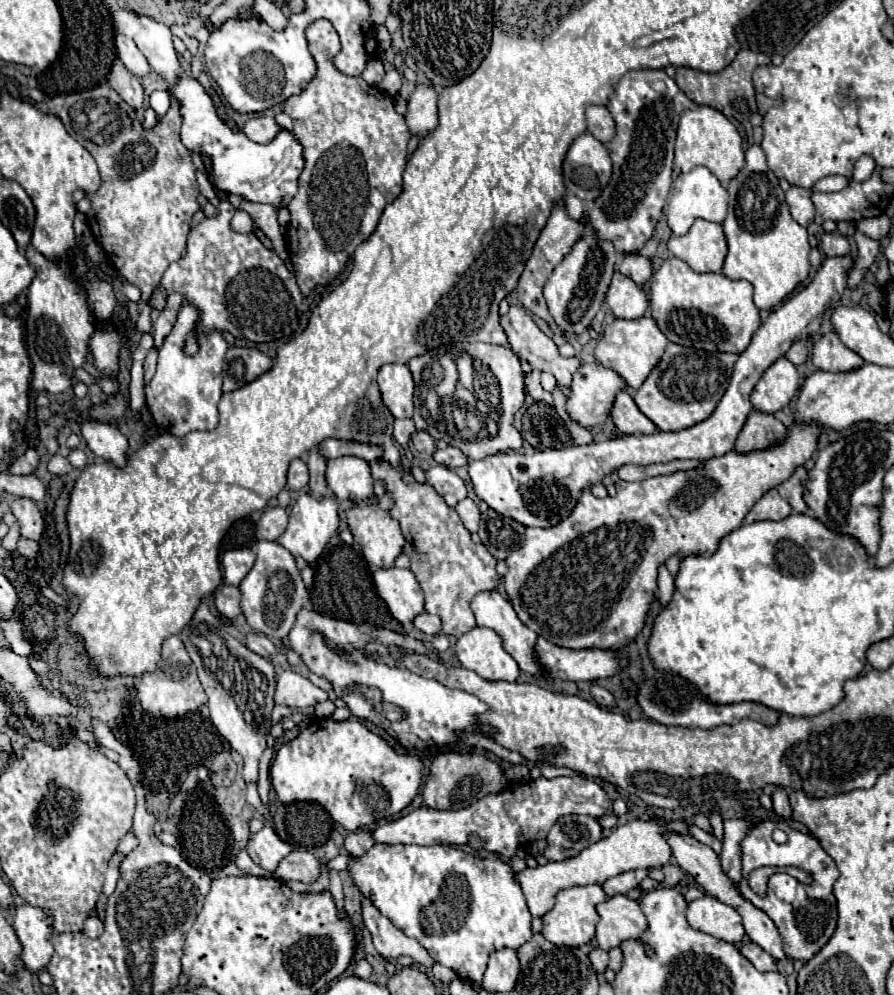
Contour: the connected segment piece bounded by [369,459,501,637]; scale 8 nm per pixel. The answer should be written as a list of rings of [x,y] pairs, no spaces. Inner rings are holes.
[[[371,461],[371,475],[375,481],[383,483],[385,491],[393,497],[393,507],[389,515],[399,521],[401,533],[405,537],[403,553],[411,561],[411,571],[425,593],[425,611],[437,615],[443,623],[443,633],[449,637],[461,637],[475,627],[469,603],[479,591],[491,591],[499,585],[499,575],[495,571],[497,559],[483,549],[483,543],[473,543],[471,533],[463,527],[457,511],[445,503],[445,499],[429,483],[407,483],[399,467],[389,461]]]

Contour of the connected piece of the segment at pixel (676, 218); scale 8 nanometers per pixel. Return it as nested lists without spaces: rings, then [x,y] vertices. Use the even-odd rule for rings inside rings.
[[[695,167],[693,171],[679,175],[677,181],[673,183],[665,207],[665,217],[673,235],[685,235],[695,219],[721,223],[723,217],[727,217],[727,191],[707,167]]]

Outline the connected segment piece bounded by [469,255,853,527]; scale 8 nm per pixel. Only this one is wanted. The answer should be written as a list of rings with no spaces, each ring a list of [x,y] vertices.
[[[827,257],[819,267],[813,281],[777,307],[767,321],[755,333],[751,345],[739,355],[729,387],[711,413],[709,419],[687,427],[677,433],[651,433],[651,435],[627,435],[625,439],[609,439],[603,443],[591,443],[583,447],[563,447],[533,453],[497,453],[479,461],[469,461],[469,477],[479,499],[483,499],[497,513],[511,517],[525,527],[553,527],[563,521],[577,503],[581,489],[599,483],[605,475],[613,473],[619,465],[651,465],[667,463],[673,459],[701,459],[721,457],[735,447],[737,433],[743,429],[747,415],[753,411],[749,393],[757,385],[759,377],[769,365],[781,359],[787,349],[801,339],[819,331],[821,321],[829,309],[833,309],[847,287],[847,273],[853,267],[853,257]]]

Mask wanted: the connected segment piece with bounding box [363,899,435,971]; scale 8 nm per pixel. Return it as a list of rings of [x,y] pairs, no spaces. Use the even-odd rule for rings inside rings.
[[[363,899],[363,919],[367,929],[371,931],[373,945],[377,953],[383,959],[397,959],[401,955],[411,955],[419,965],[423,965],[427,971],[435,965],[433,957],[411,937],[407,937],[403,931],[393,927],[393,923],[383,917],[369,899]]]

